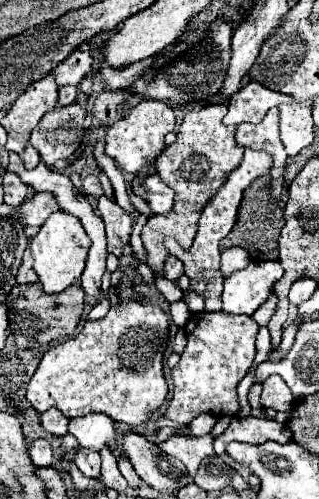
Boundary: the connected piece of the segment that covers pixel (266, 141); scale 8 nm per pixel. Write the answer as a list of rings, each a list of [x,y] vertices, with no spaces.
[[[274,108],[266,114],[266,118],[260,124],[240,124],[236,128],[236,142],[244,148],[254,148],[254,150],[264,150],[274,156],[274,166],[270,170],[272,176],[272,202],[280,204],[280,194],[284,190],[282,186],[282,174],[284,174],[284,164],[286,164],[286,150],[280,142],[280,132],[278,132],[278,122],[280,122],[280,110]]]

